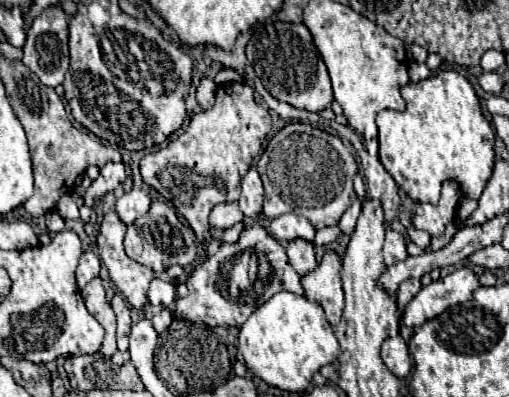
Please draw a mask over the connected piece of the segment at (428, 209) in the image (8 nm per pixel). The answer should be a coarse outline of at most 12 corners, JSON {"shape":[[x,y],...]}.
{"shape":[[445,181],[439,205],[419,203],[415,229],[439,237],[455,219],[461,191]]}

